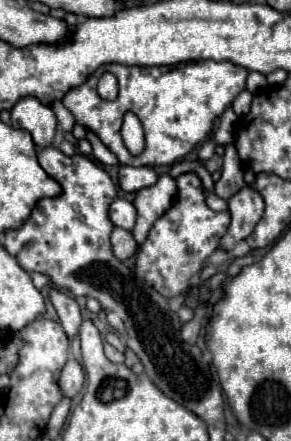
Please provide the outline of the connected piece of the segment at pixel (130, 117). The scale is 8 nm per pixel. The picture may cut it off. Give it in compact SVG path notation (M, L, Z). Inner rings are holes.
M127 113L127 115L125 115L121 135L123 135L123 141L125 141L127 149L129 149L133 155L141 155L141 153L143 153L143 147L145 147L143 127L141 127L139 119L137 119L133 113Z

